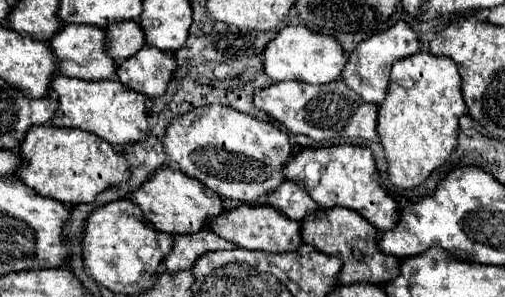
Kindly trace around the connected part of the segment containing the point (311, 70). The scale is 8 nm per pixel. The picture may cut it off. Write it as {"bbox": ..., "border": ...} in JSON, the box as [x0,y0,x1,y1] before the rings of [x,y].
{"bbox":[262,25,346,85],"border":[[[286,25],[278,31],[278,35],[266,45],[262,53],[264,73],[272,81],[304,81],[312,85],[322,85],[338,79],[346,65],[346,57],[338,41],[326,37],[322,33],[314,33],[302,25]]]}

